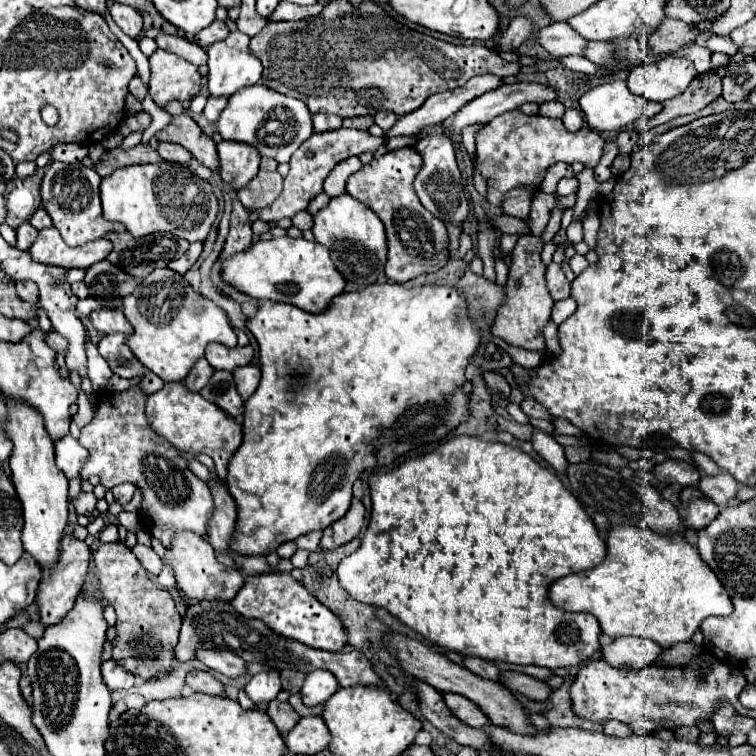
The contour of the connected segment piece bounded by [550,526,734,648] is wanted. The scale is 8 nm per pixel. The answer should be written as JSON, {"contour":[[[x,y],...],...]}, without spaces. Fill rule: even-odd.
{"contour":[[[612,526],[608,532],[608,554],[604,562],[596,568],[558,578],[550,586],[550,600],[562,610],[588,612],[596,616],[602,632],[610,638],[640,636],[660,644],[662,648],[676,642],[688,642],[704,618],[728,616],[734,610],[726,588],[712,574],[706,562],[702,562],[696,546],[688,544],[684,538],[668,538],[648,528],[634,526]]]}

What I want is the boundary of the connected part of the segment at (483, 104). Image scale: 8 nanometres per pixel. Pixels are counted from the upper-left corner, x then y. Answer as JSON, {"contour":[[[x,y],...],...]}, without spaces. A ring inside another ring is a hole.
{"contour":[[[528,82],[502,84],[500,88],[474,98],[472,102],[468,102],[468,106],[458,110],[458,114],[452,120],[452,130],[462,132],[470,124],[488,124],[492,118],[508,110],[516,110],[526,102],[544,104],[556,98],[558,98],[556,90],[548,86]]]}

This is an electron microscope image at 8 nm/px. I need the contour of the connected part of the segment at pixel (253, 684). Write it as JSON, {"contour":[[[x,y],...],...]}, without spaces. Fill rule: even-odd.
{"contour":[[[278,670],[258,672],[246,684],[246,694],[256,704],[258,702],[270,702],[270,700],[274,700],[280,690],[282,690],[282,686],[280,686],[280,672]]]}

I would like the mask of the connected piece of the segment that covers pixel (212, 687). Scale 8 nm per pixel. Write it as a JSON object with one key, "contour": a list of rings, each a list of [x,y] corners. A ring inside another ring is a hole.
{"contour":[[[192,670],[186,674],[186,684],[194,690],[194,692],[204,692],[204,694],[212,694],[212,696],[224,696],[222,684],[204,670]]]}

